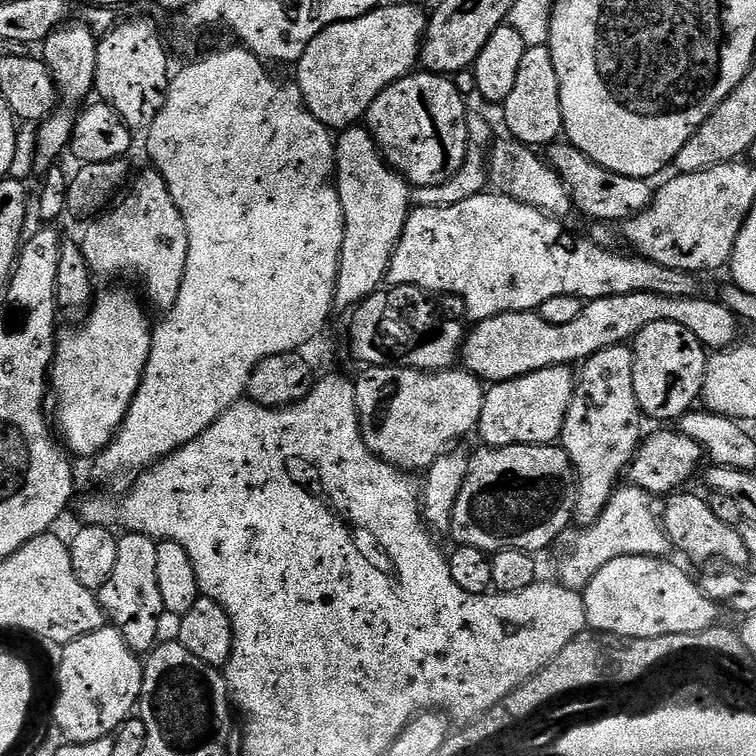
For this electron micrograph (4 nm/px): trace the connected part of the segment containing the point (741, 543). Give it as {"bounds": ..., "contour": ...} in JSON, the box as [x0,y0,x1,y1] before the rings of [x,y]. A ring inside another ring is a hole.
{"bounds":[662,490,749,569],"contour":[[[681,490],[671,493],[663,501],[662,523],[664,533],[672,543],[673,549],[692,560],[704,564],[707,560],[717,560],[715,563],[729,568],[743,569],[749,563],[746,542],[743,531],[739,527],[727,524],[714,515],[710,510],[707,499],[702,495],[695,496],[689,490]]]}

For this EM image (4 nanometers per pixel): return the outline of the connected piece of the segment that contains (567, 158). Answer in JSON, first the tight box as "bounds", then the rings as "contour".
{"bounds":[546,142,654,222],"contour":[[[557,142],[547,145],[546,159],[566,186],[568,197],[572,199],[573,209],[577,213],[580,211],[582,215],[596,220],[592,222],[608,222],[604,220],[623,222],[652,202],[654,188],[648,180],[606,170],[570,143]]]}

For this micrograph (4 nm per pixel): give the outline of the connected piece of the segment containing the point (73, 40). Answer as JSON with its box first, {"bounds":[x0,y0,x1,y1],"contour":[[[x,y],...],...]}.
{"bounds":[32,22,97,174],"contour":[[[83,22],[62,24],[44,40],[42,59],[52,79],[56,81],[63,100],[59,107],[49,113],[45,120],[39,121],[37,127],[40,129],[36,132],[36,153],[33,154],[32,160],[36,163],[36,168],[40,174],[46,174],[59,161],[56,159],[63,152],[69,151],[78,109],[89,99],[89,97],[87,98],[88,95],[90,97],[93,95],[96,86],[97,43],[97,33],[93,32]]]}

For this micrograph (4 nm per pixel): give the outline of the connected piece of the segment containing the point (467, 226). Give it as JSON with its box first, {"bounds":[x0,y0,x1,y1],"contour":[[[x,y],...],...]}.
{"bounds":[386,190,700,322],"contour":[[[488,190],[481,195],[466,198],[465,201],[458,202],[456,205],[446,205],[444,207],[413,207],[409,211],[408,217],[404,222],[404,229],[396,242],[396,248],[392,251],[389,258],[386,280],[389,285],[395,286],[405,284],[406,286],[414,286],[429,294],[437,294],[436,292],[445,292],[448,296],[457,296],[464,303],[464,308],[468,311],[468,316],[472,322],[489,320],[495,316],[501,316],[507,312],[535,312],[541,306],[542,302],[547,302],[549,298],[562,298],[563,296],[577,296],[582,302],[589,300],[597,300],[598,298],[610,298],[618,294],[638,294],[639,292],[653,292],[654,294],[662,294],[670,298],[693,298],[700,288],[700,284],[695,275],[682,270],[670,270],[670,266],[658,266],[658,262],[650,262],[642,256],[635,254],[627,254],[623,256],[620,252],[611,252],[611,247],[596,243],[591,238],[579,240],[576,236],[571,236],[566,229],[563,228],[559,219],[553,218],[547,212],[541,212],[539,208],[518,202],[509,196],[501,196],[495,191]]]}

